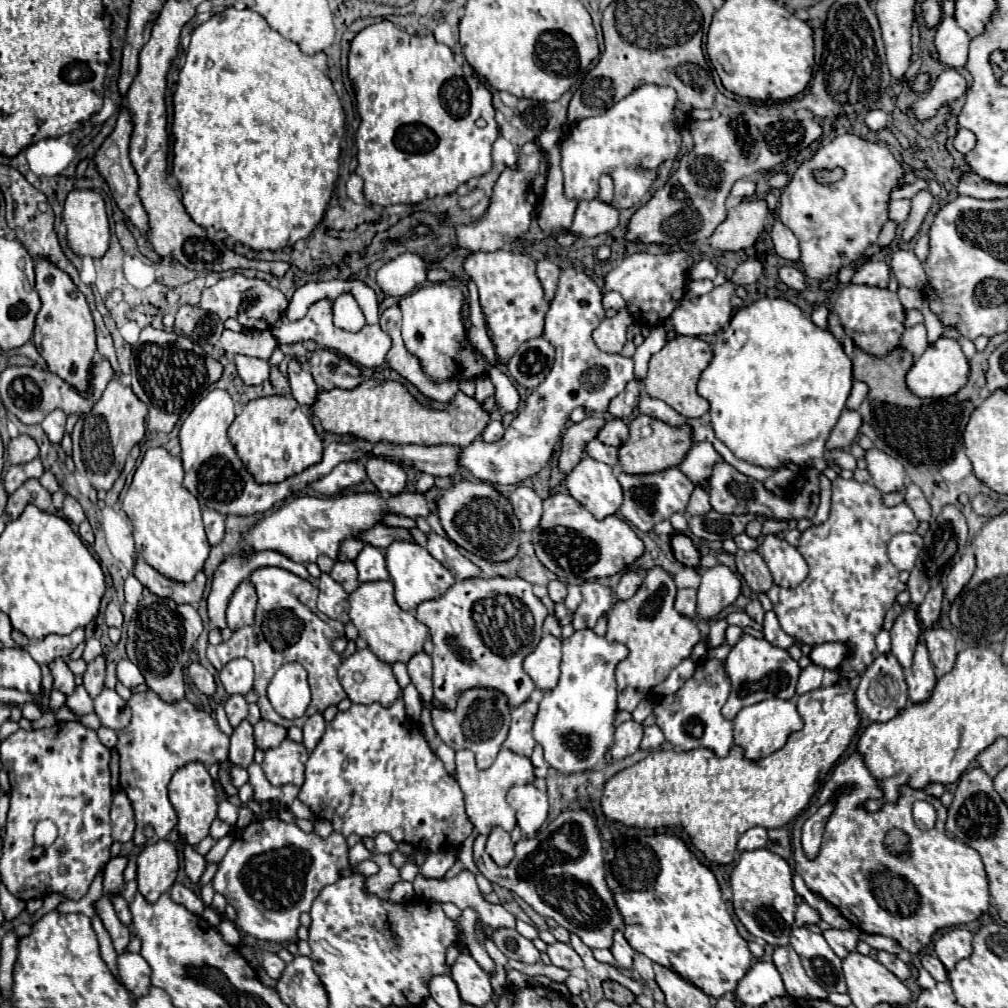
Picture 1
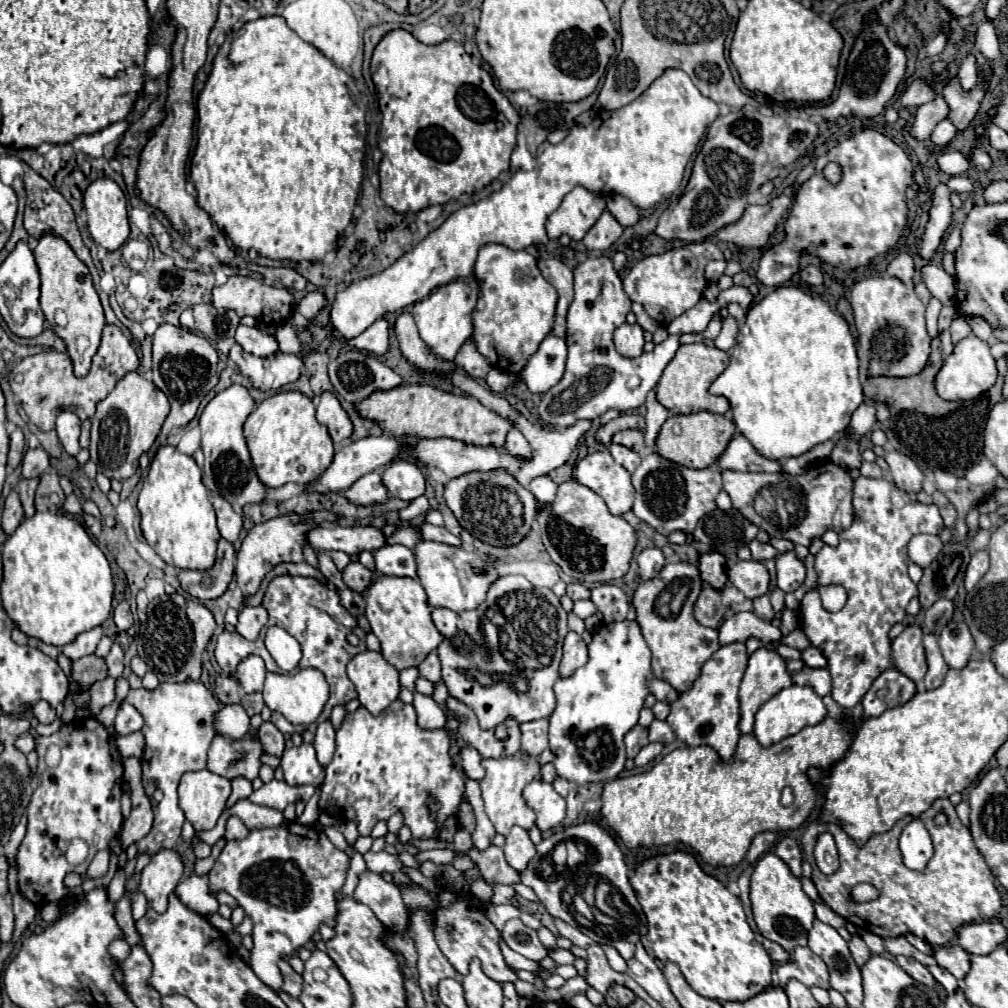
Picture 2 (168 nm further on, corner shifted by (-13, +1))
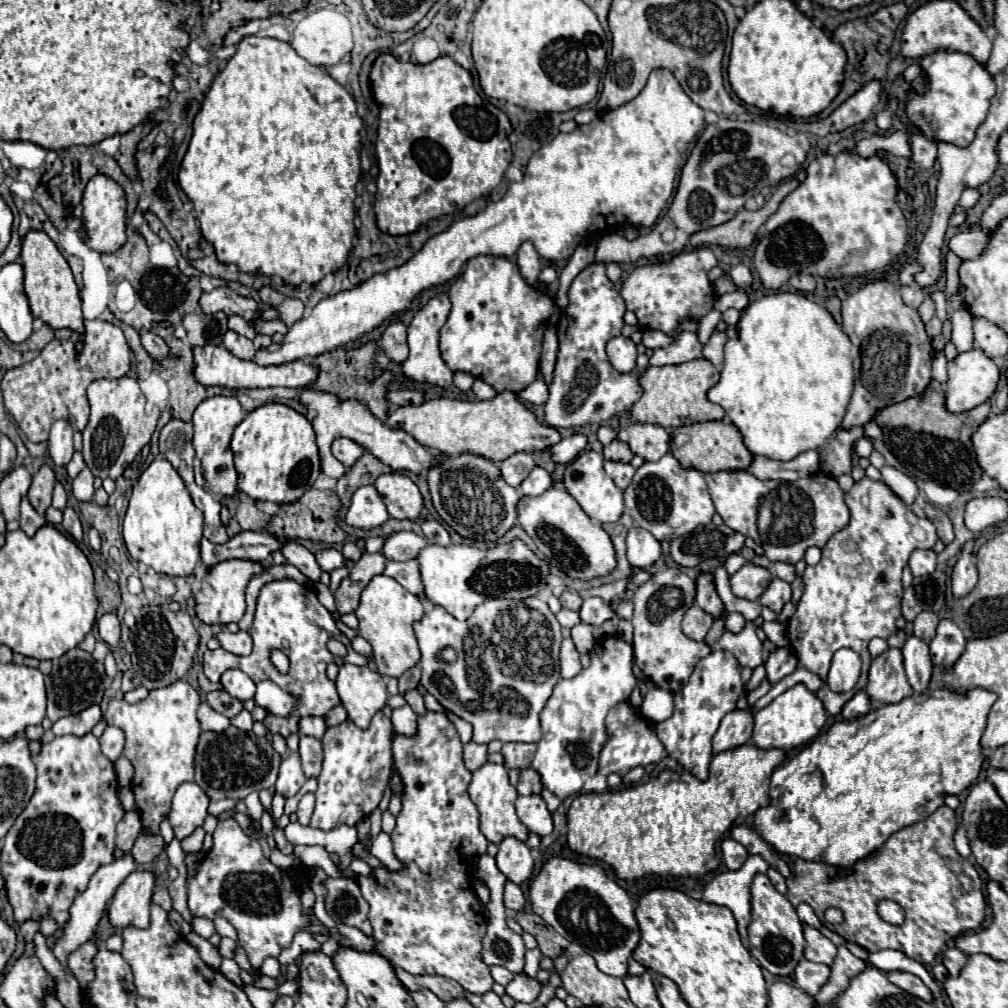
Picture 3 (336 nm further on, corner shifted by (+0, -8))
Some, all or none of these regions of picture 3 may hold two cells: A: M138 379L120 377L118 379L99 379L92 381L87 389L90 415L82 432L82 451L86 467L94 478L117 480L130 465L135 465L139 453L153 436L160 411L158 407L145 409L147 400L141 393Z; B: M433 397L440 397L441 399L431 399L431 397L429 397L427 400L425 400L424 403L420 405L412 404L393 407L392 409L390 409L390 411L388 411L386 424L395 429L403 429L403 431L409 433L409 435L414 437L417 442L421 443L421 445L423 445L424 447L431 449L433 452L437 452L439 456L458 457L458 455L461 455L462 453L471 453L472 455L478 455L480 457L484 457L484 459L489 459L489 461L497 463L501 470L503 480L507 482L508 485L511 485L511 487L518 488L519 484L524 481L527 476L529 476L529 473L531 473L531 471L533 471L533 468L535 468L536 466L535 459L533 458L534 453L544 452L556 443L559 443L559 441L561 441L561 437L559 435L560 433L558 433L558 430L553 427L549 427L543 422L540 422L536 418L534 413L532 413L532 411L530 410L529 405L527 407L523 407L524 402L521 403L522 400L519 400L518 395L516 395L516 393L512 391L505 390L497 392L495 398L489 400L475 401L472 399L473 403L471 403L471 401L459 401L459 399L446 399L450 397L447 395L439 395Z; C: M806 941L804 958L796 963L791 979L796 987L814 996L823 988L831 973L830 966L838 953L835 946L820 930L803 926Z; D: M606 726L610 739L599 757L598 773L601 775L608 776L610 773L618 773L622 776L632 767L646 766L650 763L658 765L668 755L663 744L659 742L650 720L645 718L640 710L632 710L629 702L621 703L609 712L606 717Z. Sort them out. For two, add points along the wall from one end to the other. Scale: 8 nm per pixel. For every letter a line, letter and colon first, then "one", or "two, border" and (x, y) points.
A: one
B: two, border (533, 453), (521, 450), (511, 454), (498, 464)
C: two, border (804, 958), (817, 962), (829, 966)
D: one

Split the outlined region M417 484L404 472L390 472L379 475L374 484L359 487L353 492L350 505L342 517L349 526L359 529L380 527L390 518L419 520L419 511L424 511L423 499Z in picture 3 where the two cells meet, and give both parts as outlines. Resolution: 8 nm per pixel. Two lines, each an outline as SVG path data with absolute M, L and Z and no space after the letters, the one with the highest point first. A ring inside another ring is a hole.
M404 472L379 475L374 482L390 518L419 520L419 511L424 511L423 499L417 484Z
M374 484L359 487L353 492L350 505L342 517L349 526L359 529L380 527L390 519L385 503Z

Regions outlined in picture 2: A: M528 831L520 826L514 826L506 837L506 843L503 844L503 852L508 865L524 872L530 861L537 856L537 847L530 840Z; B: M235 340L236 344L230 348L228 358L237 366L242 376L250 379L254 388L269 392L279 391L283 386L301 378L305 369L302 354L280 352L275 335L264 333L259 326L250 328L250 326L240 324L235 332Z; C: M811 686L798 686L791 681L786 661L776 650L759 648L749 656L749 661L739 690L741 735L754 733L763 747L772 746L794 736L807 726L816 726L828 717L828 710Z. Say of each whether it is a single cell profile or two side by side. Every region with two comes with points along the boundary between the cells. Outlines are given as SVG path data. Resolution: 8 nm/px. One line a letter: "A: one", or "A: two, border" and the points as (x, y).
A: one
B: two, border (236, 343), (256, 356), (266, 356), (278, 351)
C: two, border (793, 685), (780, 689), (757, 710), (754, 716), (753, 732)

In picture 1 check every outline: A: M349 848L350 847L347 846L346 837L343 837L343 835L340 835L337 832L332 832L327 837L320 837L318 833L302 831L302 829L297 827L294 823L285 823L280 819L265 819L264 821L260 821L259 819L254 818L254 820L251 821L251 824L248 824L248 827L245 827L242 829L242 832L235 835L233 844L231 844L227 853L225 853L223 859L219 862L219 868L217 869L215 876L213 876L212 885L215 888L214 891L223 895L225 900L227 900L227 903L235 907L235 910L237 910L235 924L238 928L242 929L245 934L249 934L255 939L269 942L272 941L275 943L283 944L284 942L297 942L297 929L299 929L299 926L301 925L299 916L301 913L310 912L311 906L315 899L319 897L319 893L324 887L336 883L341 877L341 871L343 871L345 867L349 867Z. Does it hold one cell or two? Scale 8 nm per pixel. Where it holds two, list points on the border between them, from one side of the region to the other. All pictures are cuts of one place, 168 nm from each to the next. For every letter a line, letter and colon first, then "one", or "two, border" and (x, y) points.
A: one

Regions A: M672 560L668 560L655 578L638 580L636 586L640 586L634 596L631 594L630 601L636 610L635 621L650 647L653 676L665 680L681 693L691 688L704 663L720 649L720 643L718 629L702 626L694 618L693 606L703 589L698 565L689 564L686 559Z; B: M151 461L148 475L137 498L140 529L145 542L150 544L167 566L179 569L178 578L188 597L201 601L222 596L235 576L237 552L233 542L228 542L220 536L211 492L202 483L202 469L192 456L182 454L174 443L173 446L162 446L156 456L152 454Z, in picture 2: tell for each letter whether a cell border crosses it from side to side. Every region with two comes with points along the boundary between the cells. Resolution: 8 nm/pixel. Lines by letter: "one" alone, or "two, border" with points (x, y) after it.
A: one
B: two, border (221, 538), (217, 542), (216, 555), (210, 567), (207, 569), (179, 569)

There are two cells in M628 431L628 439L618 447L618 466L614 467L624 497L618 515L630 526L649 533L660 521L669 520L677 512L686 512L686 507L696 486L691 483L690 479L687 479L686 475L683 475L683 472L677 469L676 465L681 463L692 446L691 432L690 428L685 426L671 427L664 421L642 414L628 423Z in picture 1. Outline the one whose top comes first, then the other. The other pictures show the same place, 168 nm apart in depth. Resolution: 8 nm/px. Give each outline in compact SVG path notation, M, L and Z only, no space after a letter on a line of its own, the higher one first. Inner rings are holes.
M639 415L628 423L629 437L618 447L618 467L622 473L644 475L679 465L692 446L690 428L671 427L648 415Z
M618 466L614 467L614 472L616 472L617 481L619 481L623 490L624 497L618 515L628 522L630 526L635 526L640 531L648 533L660 521L669 520L677 512L685 513L691 494L696 487L676 466L664 469L664 471L644 475L622 473Z

